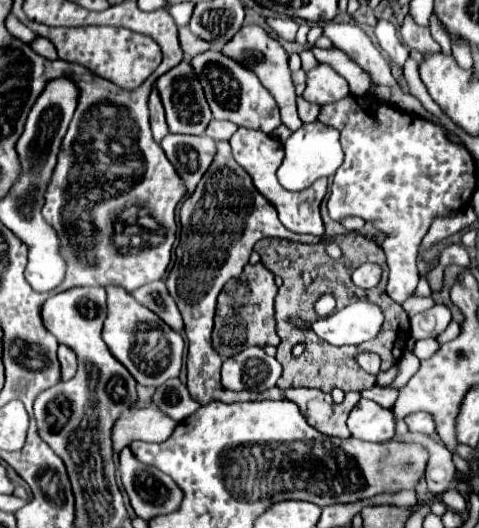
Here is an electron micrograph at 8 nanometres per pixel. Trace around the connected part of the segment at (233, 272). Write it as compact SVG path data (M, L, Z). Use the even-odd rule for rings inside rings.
M217 142L215 160L211 162L211 166L205 172L205 176L201 178L201 182L197 184L195 192L189 194L185 198L185 202L181 202L179 218L181 218L181 236L179 236L179 246L175 250L177 260L175 260L175 266L173 266L173 270L171 270L169 278L167 278L167 290L173 296L173 300L177 302L177 308L181 312L181 316L183 316L183 322L185 322L187 340L189 340L187 388L189 388L191 396L195 400L199 400L199 404L209 404L213 400L221 400L221 402L245 400L243 394L249 396L249 392L225 390L221 386L221 380L219 380L221 358L211 346L211 330L213 330L217 294L221 292L221 288L231 278L237 278L241 274L243 266L249 262L249 254L251 254L257 240L261 240L265 236L275 236L275 238L285 238L285 240L291 240L291 242L301 242L301 244L317 244L321 238L311 236L311 234L293 234L279 222L277 210L259 194L259 190L255 190L255 186L251 182L251 176L235 162L229 142Z

